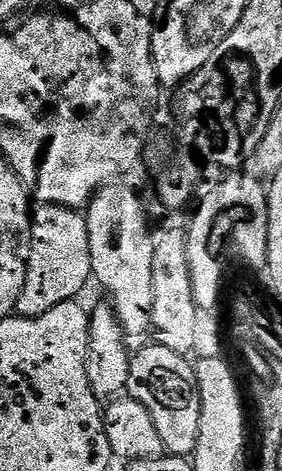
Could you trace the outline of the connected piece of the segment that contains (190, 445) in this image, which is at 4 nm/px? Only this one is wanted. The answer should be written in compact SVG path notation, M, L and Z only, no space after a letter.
M145 346L129 359L128 393L147 408L155 431L170 455L192 455L199 440L201 401L193 367L192 361L188 362L169 346Z

